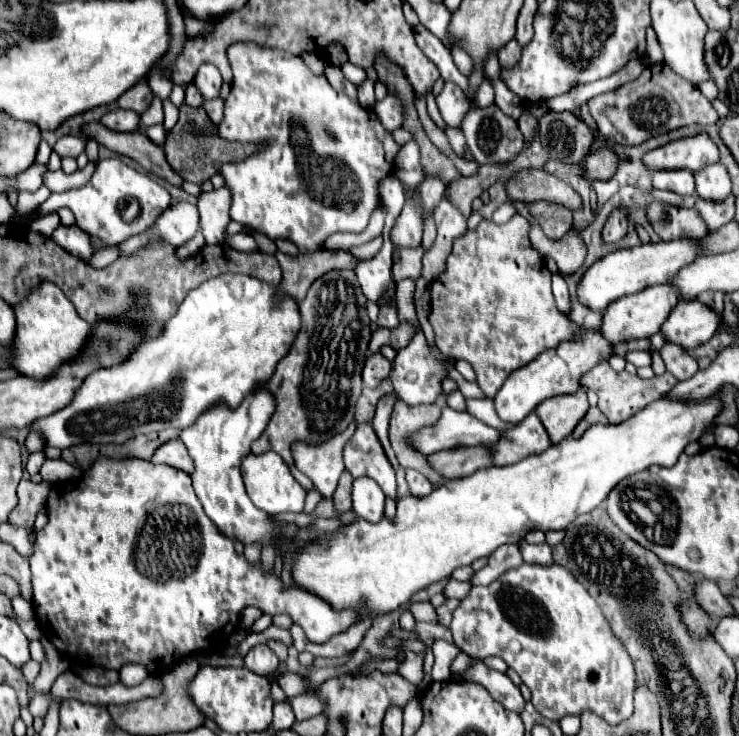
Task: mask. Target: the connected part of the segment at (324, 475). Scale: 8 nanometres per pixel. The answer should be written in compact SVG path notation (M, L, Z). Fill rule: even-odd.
M356 420L350 422L350 426L342 434L336 434L326 444L320 444L320 446L308 446L302 442L294 444L292 454L294 454L296 468L306 476L310 476L316 490L320 490L326 498L332 498L336 490L338 478L344 470L342 452L344 452L346 440L350 440L354 430L356 430Z

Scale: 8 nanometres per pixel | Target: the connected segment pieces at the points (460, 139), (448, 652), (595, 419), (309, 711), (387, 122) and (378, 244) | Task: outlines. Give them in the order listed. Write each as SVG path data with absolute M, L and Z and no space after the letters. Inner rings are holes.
M446 126L444 134L446 134L446 138L448 138L448 142L450 142L452 150L454 150L454 154L456 154L458 158L462 158L462 156L464 156L464 148L466 148L462 130L460 130L460 128L450 128L450 126Z
M436 640L432 644L434 652L434 668L432 668L432 680L448 680L450 678L450 664L460 654L460 648L446 640Z
M590 408L590 410L586 412L586 416L580 420L580 424L574 428L572 436L582 436L588 426L592 426L592 424L606 424L606 422L608 422L606 416L604 416L598 408Z
M302 694L302 696L296 696L296 698L290 698L290 702L292 702L292 708L294 708L298 720L312 718L312 716L322 712L322 704L310 694Z
M388 94L382 102L374 104L374 112L380 118L382 126L392 132L398 128L398 122L402 122L402 110L400 104L396 102L396 98L392 98L392 94Z
M379 236L374 240L367 242L366 244L352 247L349 249L351 254L354 254L357 258L361 260L366 260L374 257L383 245L383 238Z

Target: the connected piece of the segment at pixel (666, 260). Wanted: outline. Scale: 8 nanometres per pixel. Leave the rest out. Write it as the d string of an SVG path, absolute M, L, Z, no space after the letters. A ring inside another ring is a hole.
M672 240L672 242L642 244L628 250L622 248L622 250L610 252L608 256L596 260L580 278L576 286L578 302L594 312L602 312L612 300L618 300L620 296L640 292L642 288L648 288L654 284L666 284L672 280L672 276L680 268L696 260L698 256L696 246L698 246L698 240Z

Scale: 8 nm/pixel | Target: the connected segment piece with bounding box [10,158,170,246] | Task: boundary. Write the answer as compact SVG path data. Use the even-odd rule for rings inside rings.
M110 158L110 160L100 160L96 164L94 176L90 178L90 182L86 186L68 190L68 192L60 192L60 194L50 194L50 198L46 202L42 202L32 214L14 214L10 220L14 224L30 226L34 222L34 218L40 218L48 212L56 212L62 206L68 206L74 212L76 224L82 230L100 238L106 246L110 246L110 244L114 246L134 234L140 234L146 228L150 228L154 224L154 220L170 206L170 192L156 180L148 178L146 172L130 168L128 164L124 164L118 158Z

